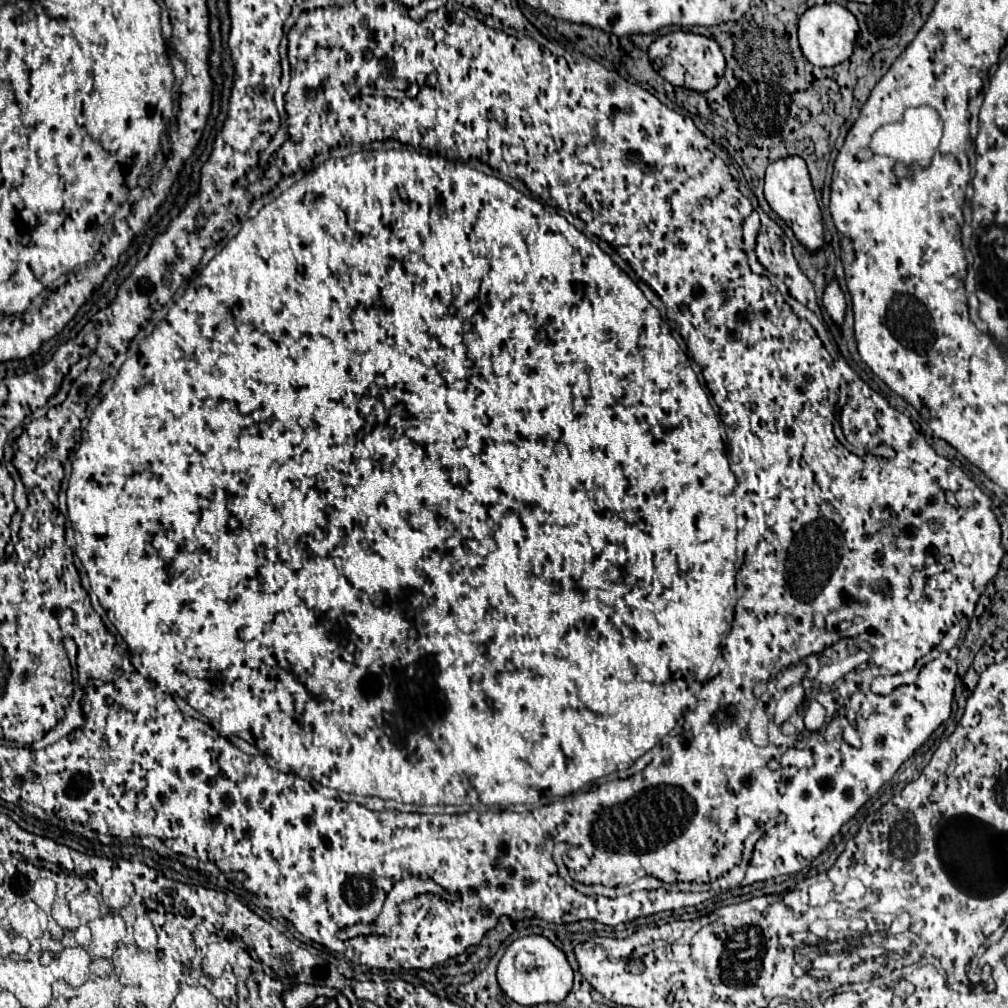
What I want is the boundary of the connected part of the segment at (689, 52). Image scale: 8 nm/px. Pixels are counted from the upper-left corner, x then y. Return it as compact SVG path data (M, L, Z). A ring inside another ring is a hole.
M685 31L657 37L649 47L649 59L653 63L653 69L661 77L665 77L671 85L685 87L697 93L705 93L713 89L725 71L725 57L719 45L713 39L707 39L695 33L685 33Z

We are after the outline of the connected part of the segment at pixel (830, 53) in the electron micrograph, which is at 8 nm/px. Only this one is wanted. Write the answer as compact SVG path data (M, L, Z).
M823 3L823 5L811 7L799 19L799 45L805 59L811 65L833 67L847 61L853 55L857 31L859 31L859 23L849 9L841 7L839 3Z

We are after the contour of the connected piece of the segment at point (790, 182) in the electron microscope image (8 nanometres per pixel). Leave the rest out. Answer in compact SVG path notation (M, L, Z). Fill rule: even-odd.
M785 157L767 167L765 173L765 199L769 207L793 229L797 241L809 251L815 253L825 243L825 231L821 221L821 211L817 205L815 191L811 187L807 165L801 157Z

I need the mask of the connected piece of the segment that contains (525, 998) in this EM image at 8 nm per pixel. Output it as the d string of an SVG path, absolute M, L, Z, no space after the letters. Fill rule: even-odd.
M527 935L527 937L515 939L507 947L505 955L497 965L497 981L501 991L519 1005L533 1007L539 1003L559 1003L567 997L567 993L573 987L573 969L569 967L563 951L557 949L549 939L541 935ZM525 953L527 953L527 959L521 961L519 955L525 955Z

